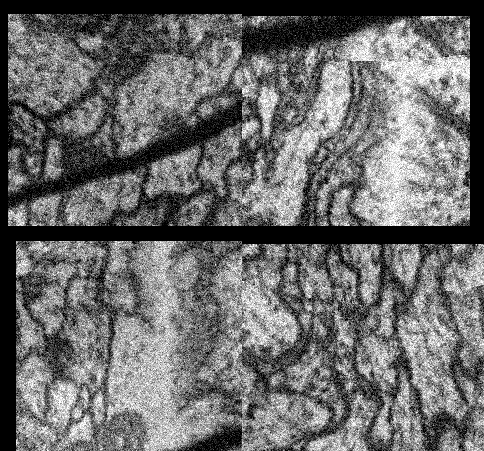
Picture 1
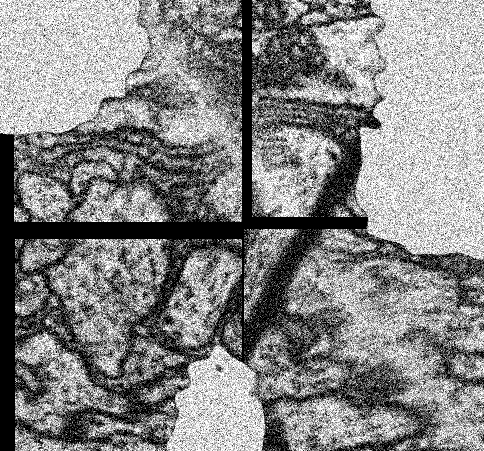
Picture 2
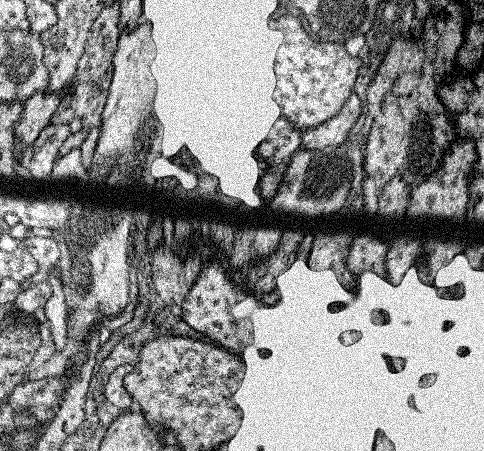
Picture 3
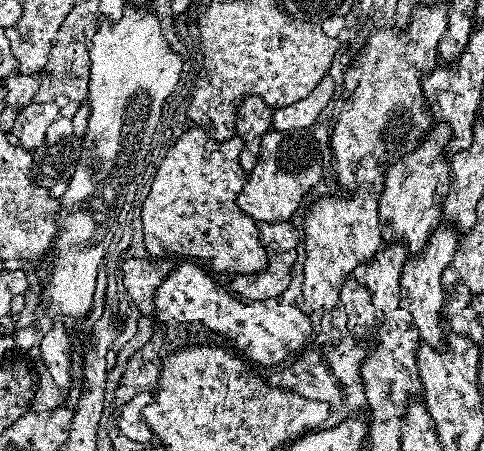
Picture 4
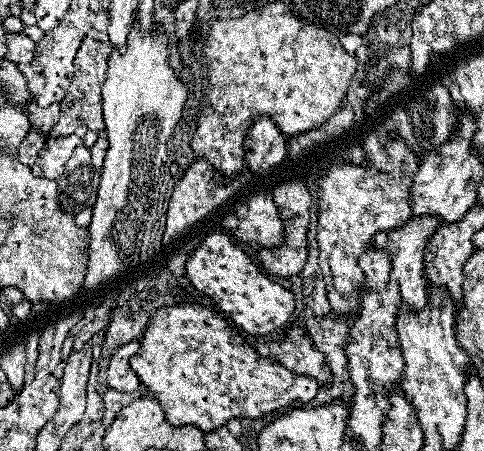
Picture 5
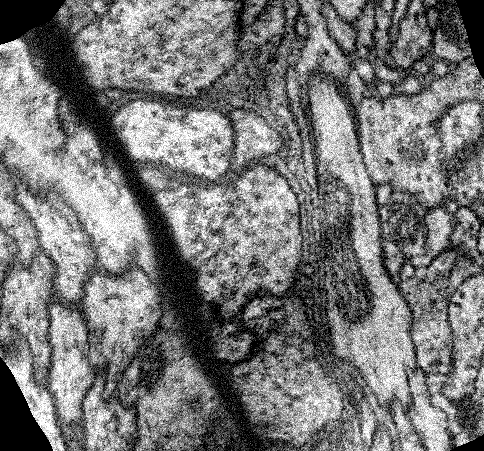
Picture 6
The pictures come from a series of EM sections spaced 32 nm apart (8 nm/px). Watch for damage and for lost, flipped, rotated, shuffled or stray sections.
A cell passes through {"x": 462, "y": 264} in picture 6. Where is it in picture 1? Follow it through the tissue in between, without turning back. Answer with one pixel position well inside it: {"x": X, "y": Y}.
{"x": 31, "y": 386}

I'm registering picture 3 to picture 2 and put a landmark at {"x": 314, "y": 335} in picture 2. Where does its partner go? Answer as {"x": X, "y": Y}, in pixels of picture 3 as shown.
{"x": 363, "y": 191}

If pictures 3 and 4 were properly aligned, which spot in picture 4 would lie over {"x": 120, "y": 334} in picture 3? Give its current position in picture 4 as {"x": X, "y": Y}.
{"x": 129, "y": 356}

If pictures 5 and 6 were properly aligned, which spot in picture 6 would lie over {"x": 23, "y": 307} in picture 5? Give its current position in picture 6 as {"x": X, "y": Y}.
{"x": 402, "y": 81}

